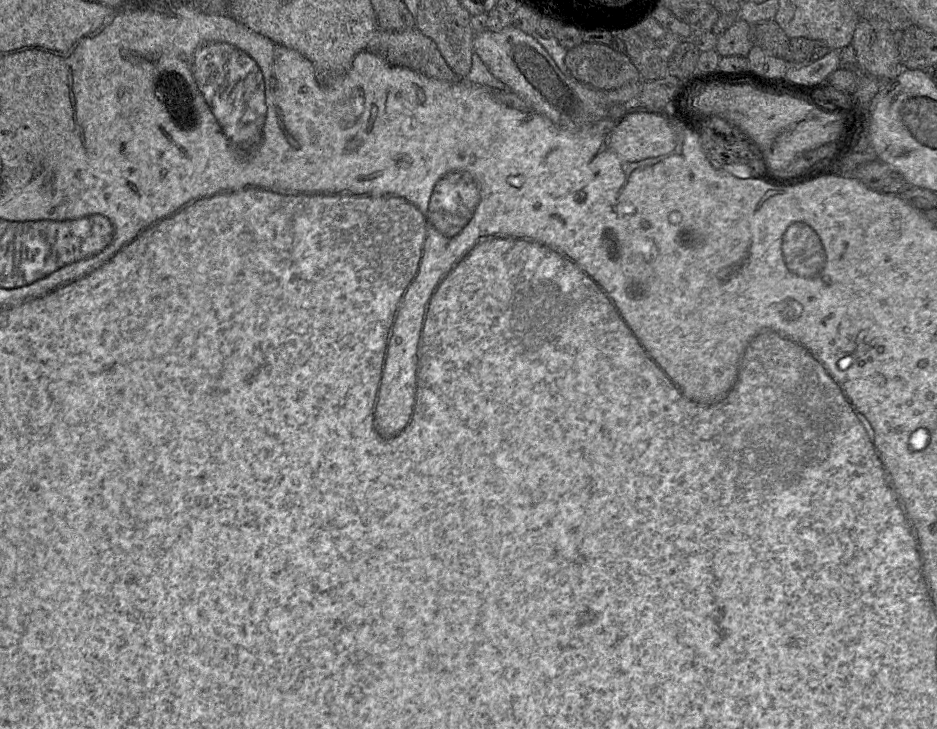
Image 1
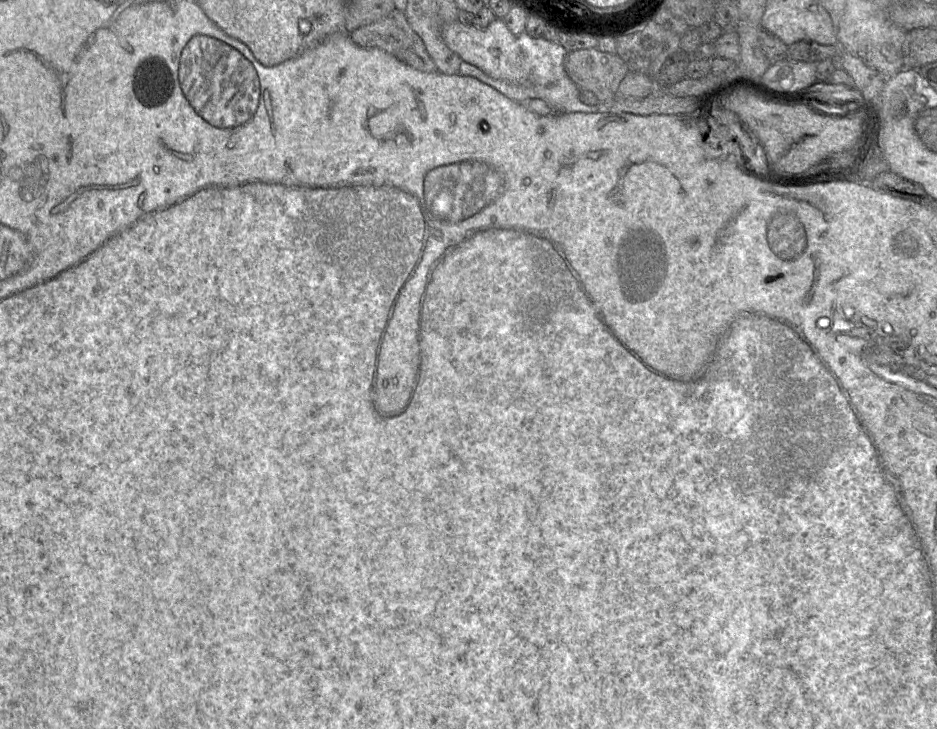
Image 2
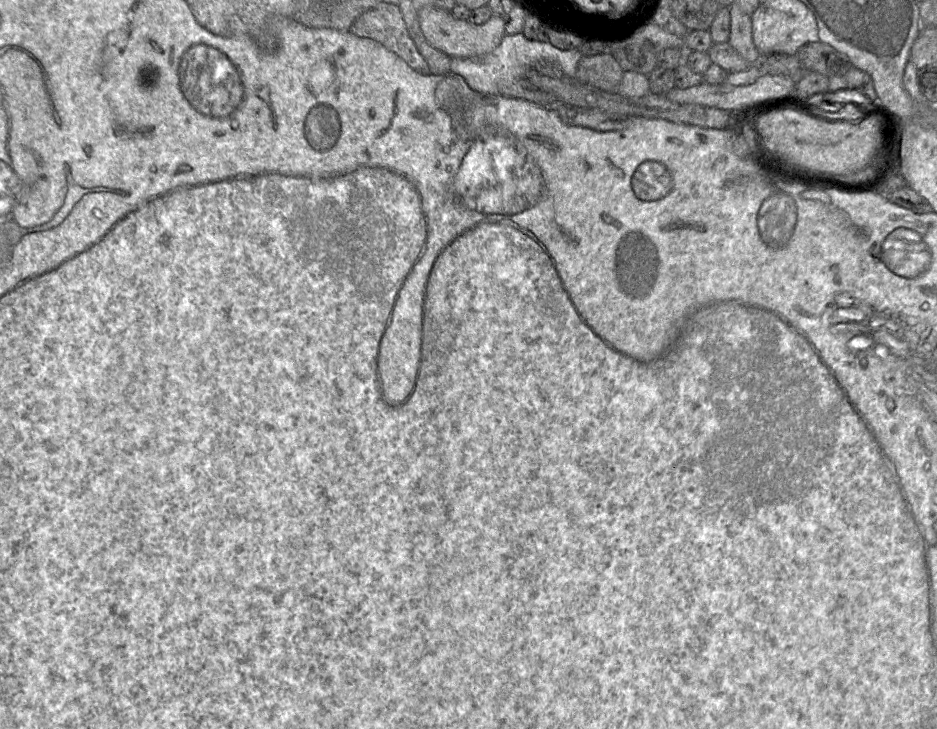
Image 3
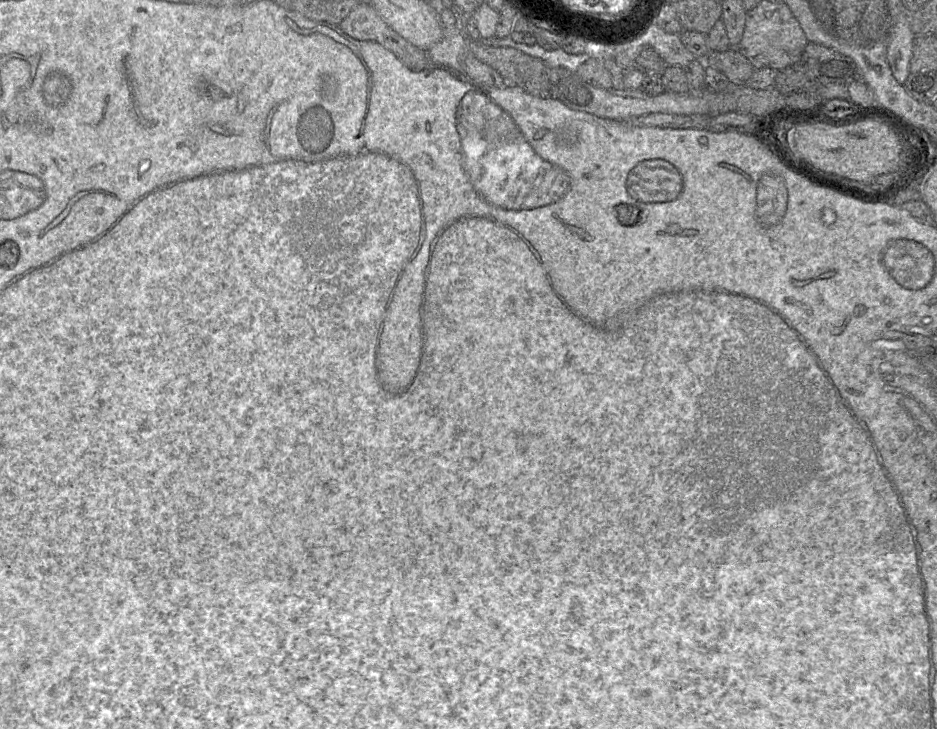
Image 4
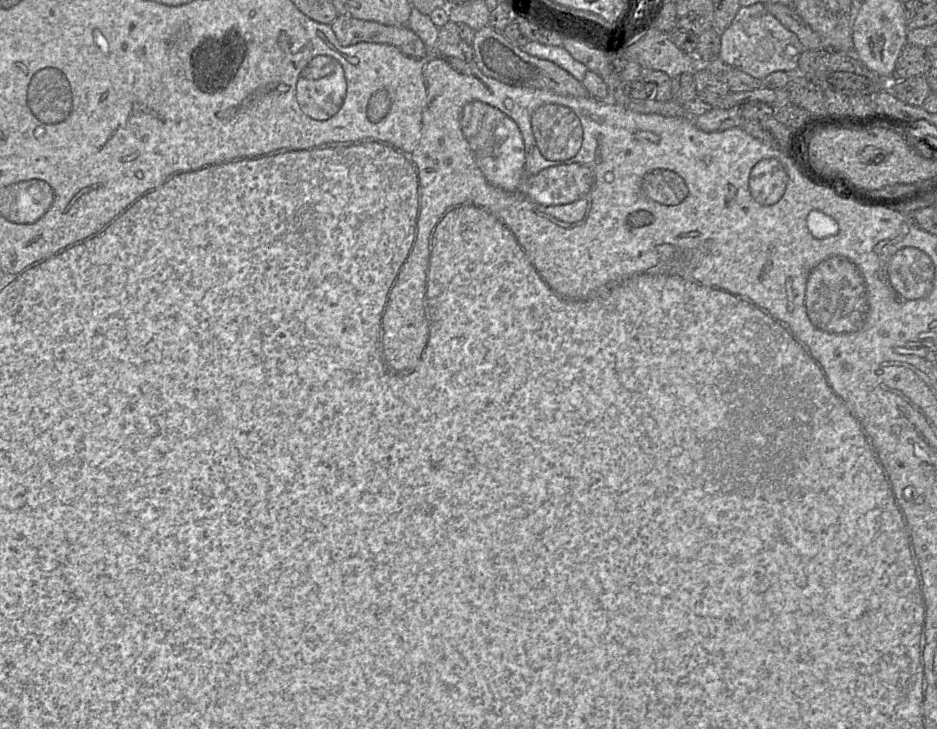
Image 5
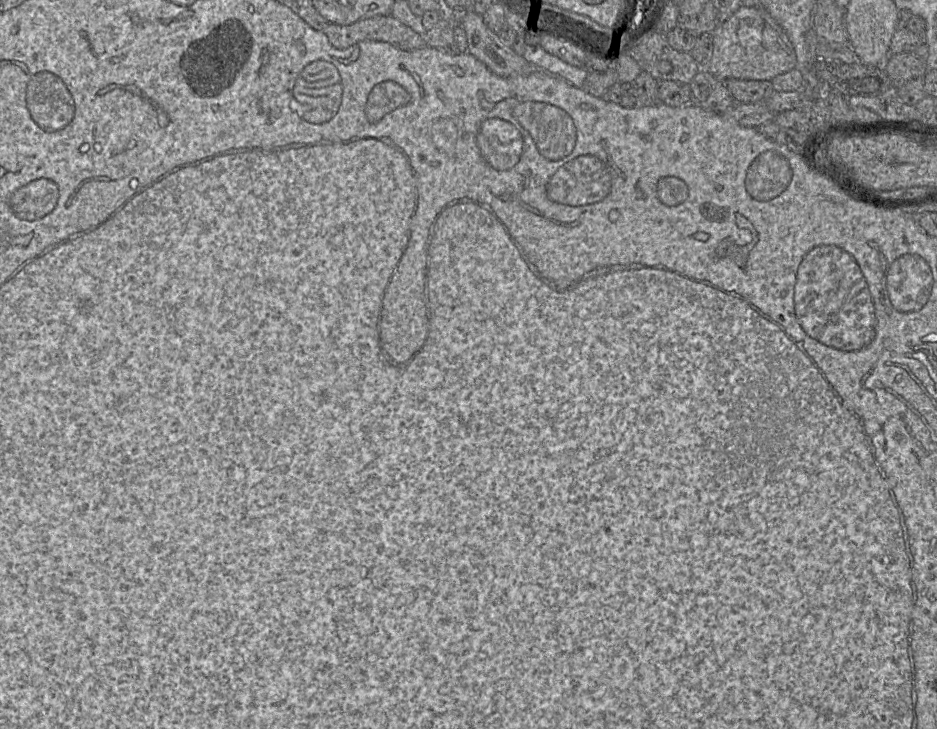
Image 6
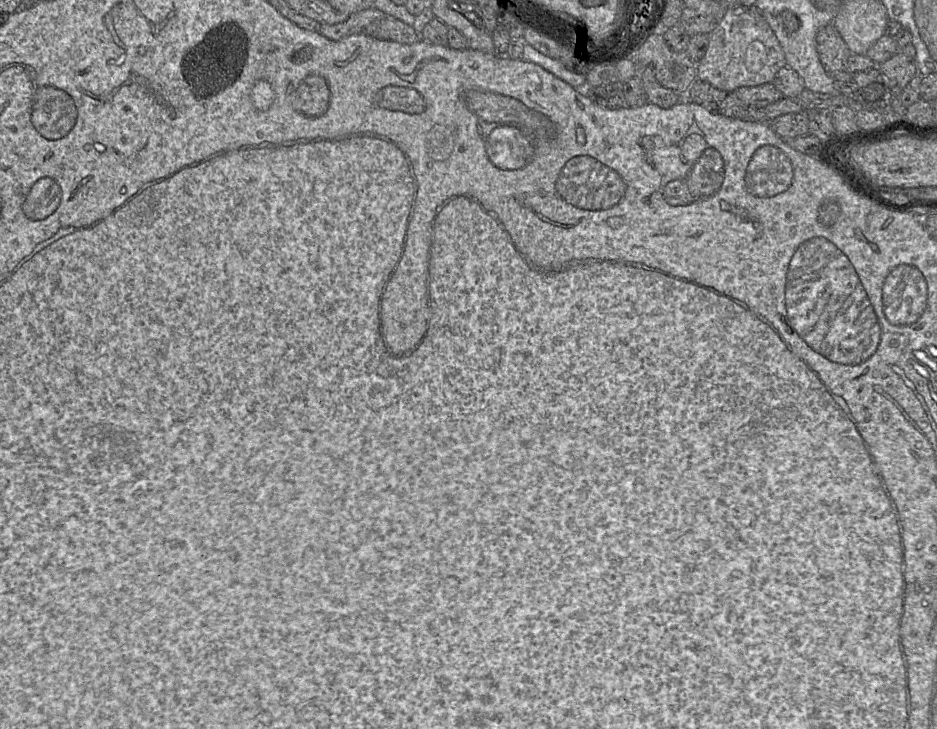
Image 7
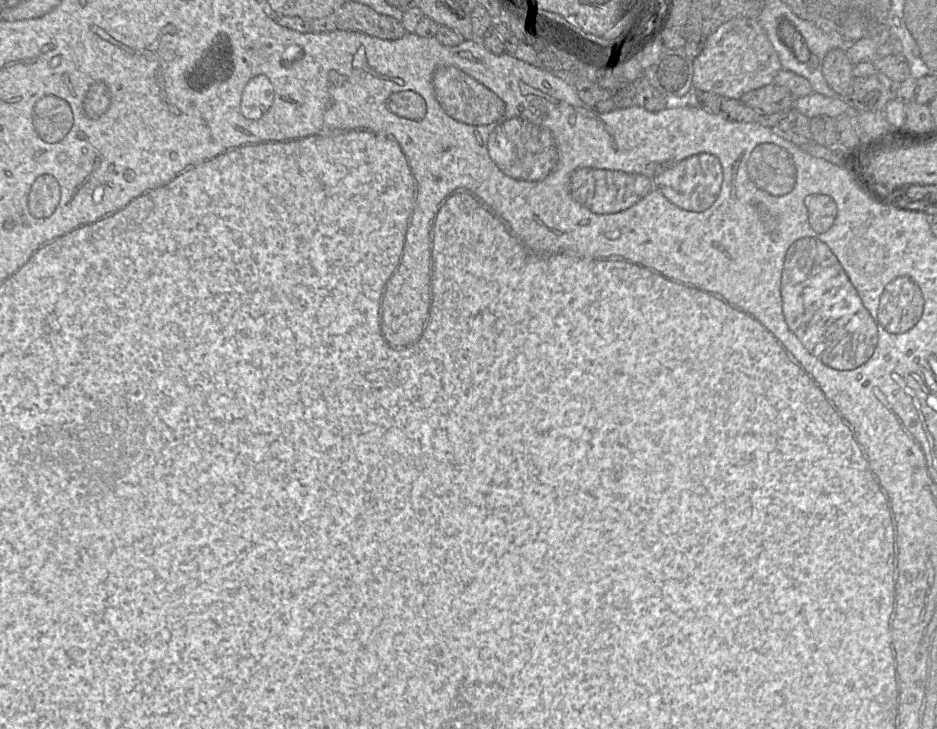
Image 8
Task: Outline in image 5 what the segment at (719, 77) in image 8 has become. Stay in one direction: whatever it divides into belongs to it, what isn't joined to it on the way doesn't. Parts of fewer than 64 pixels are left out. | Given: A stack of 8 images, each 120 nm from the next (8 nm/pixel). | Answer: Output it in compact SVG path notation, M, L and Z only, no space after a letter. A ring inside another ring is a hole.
M762 1L748 7L741 6L731 25L720 33L720 39L719 58L758 80L777 71L797 72L805 50L797 35L785 28Z

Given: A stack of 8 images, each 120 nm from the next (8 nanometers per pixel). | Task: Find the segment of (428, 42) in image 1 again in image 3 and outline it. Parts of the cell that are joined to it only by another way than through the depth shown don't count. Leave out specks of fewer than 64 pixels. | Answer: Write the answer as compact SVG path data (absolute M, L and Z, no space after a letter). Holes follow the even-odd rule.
M381 1L361 14L350 27L350 31L381 43L415 71L431 74L426 60L407 30L398 4Z

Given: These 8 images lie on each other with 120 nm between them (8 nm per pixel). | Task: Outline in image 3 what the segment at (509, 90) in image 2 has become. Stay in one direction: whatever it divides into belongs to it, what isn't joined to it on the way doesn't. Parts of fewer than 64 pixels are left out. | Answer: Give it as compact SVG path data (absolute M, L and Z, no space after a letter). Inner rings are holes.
M521 32L514 35L505 34L500 44L483 57L452 58L450 73L462 76L469 87L478 93L499 95L502 86L527 84L532 65L539 62L555 62L566 76L575 78L581 58L579 50L560 50L548 42L528 39Z

